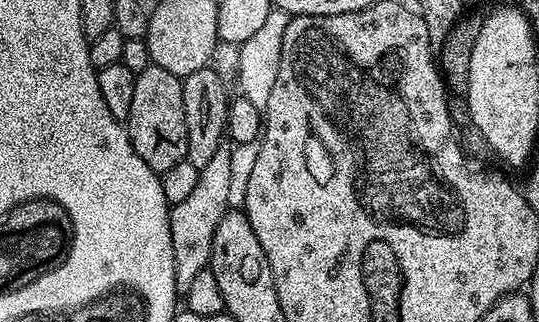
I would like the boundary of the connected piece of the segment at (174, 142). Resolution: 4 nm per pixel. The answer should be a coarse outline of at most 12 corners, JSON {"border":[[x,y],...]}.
{"border":[[135,74],[127,137],[164,174],[187,159],[183,81]]}

